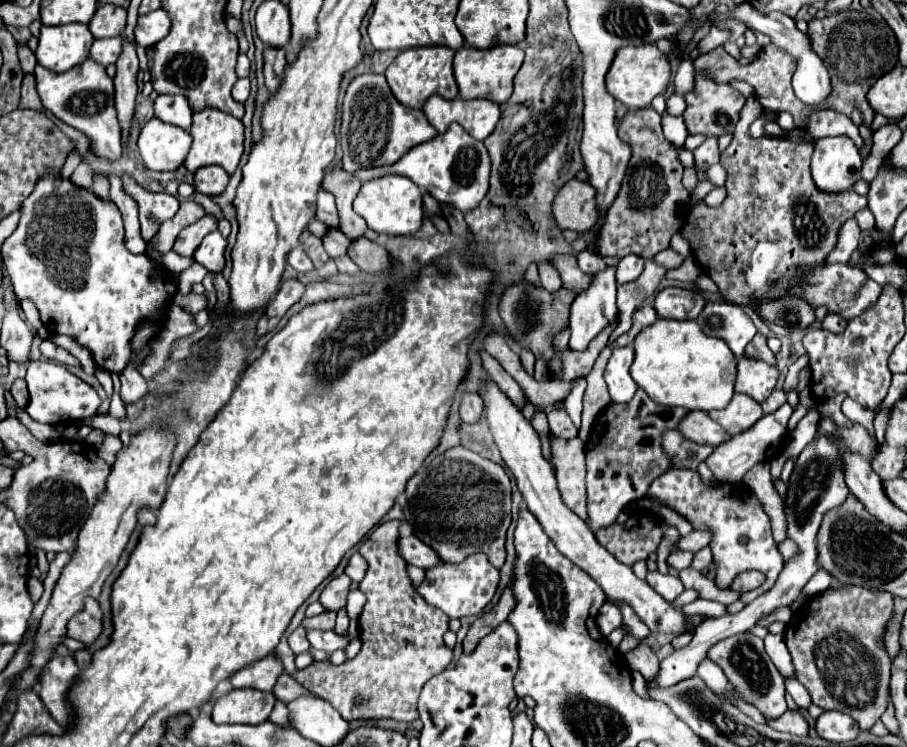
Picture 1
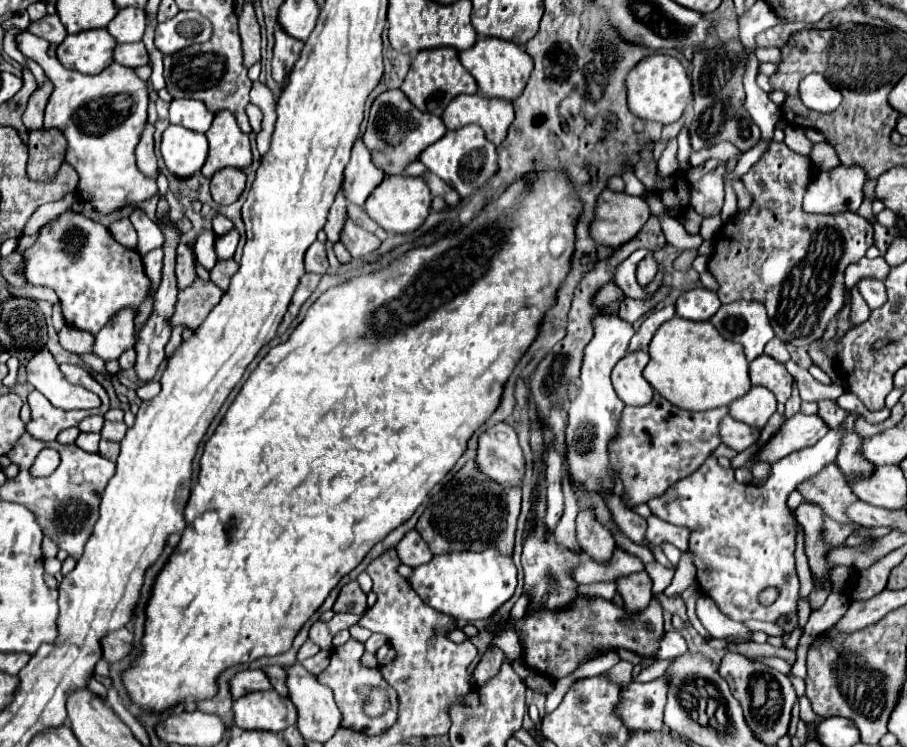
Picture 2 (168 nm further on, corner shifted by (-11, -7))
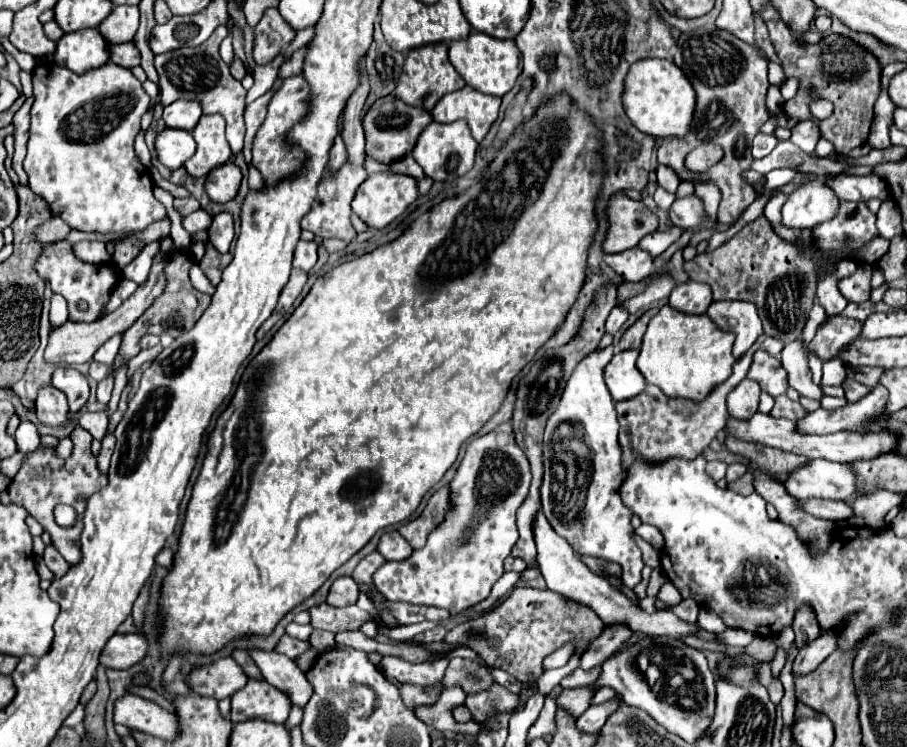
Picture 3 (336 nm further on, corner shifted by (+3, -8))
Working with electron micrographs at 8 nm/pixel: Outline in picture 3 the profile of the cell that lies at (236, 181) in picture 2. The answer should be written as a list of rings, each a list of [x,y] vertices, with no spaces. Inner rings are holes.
[[[226,162],[214,168],[206,178],[206,192],[214,202],[230,202],[242,182],[242,172],[234,162]]]

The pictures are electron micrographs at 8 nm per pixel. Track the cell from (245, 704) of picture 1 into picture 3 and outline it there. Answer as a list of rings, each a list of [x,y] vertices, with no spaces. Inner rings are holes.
[[[250,678],[248,684],[238,692],[234,692],[232,696],[230,720],[236,724],[236,722],[260,718],[260,720],[284,724],[288,720],[290,708],[292,702],[284,692],[280,692],[266,680]]]

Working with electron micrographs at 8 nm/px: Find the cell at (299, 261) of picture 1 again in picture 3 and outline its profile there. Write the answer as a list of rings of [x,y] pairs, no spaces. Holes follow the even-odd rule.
[[[300,240],[296,244],[296,250],[294,250],[294,266],[302,268],[304,272],[308,272],[316,264],[316,260],[318,260],[316,248],[318,248],[316,242],[304,242],[304,240]]]

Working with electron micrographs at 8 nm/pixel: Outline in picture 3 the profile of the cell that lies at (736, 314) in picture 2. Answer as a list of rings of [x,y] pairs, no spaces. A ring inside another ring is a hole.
[[[740,300],[712,302],[706,314],[720,328],[726,328],[736,334],[734,358],[742,356],[754,344],[754,340],[762,334],[762,322],[752,302],[740,302]]]

